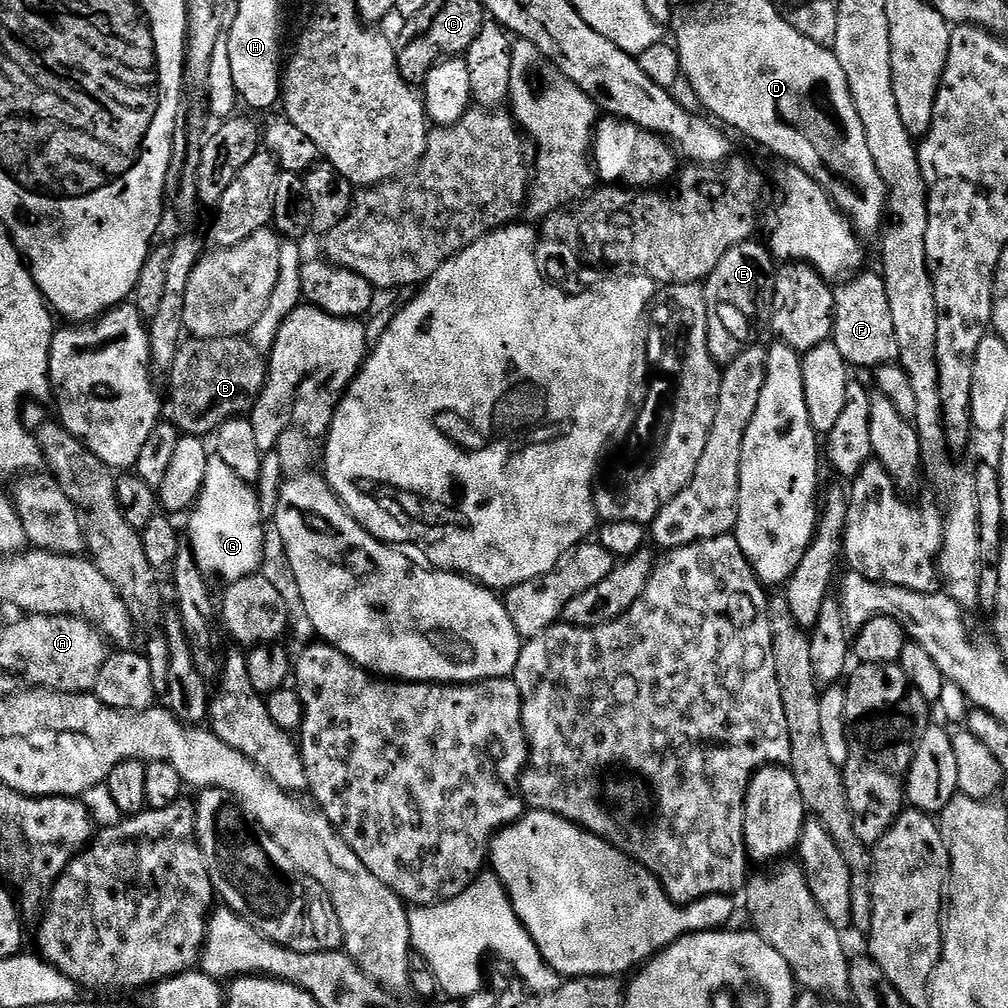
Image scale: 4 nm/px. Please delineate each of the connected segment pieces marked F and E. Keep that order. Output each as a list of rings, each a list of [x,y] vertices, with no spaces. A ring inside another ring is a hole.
[[[863,272],[845,279],[839,285],[841,288],[835,289],[836,321],[832,327],[832,340],[848,366],[871,370],[880,364],[899,361],[900,351],[898,338],[894,334],[894,318],[890,315],[890,298],[886,298],[883,275],[876,273],[875,276],[872,272]]]
[[[755,239],[731,248],[714,266],[704,284],[704,297],[708,303],[708,341],[714,362],[727,366],[742,354],[742,350],[752,347],[757,339],[756,331],[769,323],[772,315],[774,282],[777,261],[771,251]]]

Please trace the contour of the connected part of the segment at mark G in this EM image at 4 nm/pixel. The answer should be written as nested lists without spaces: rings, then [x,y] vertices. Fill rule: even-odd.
[[[214,454],[208,457],[206,482],[202,482],[200,496],[188,518],[187,543],[198,566],[209,577],[217,576],[223,582],[231,582],[261,571],[266,520],[260,515],[257,491],[242,482],[242,478]]]

